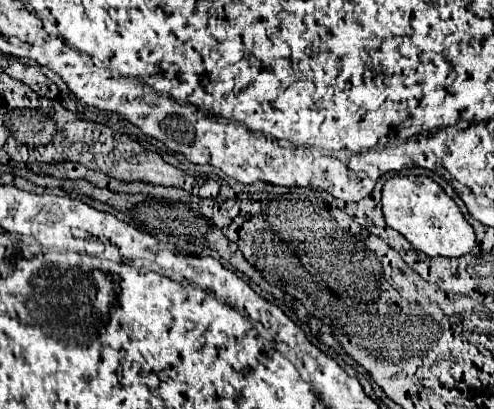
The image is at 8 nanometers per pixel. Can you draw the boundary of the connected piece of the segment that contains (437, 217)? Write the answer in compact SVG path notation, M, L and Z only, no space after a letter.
M391 177L383 185L383 215L389 227L399 231L415 249L425 255L461 257L475 245L473 227L463 217L459 205L431 177Z

